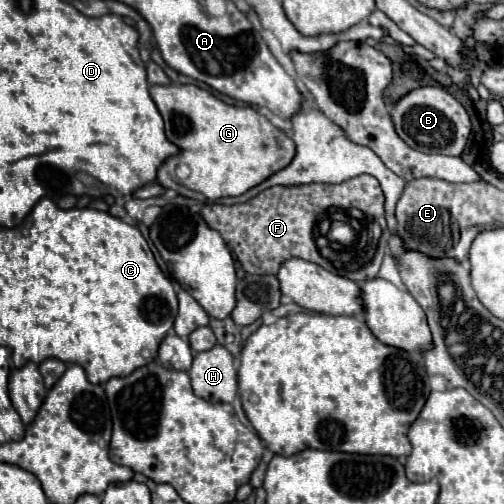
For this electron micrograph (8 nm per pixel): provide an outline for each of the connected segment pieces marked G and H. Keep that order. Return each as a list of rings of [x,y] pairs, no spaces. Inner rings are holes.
[[[194,84],[150,86],[164,124],[166,136],[180,148],[178,156],[168,158],[158,170],[164,188],[180,188],[202,194],[206,200],[240,196],[280,172],[296,156],[294,142],[270,124],[252,106],[232,106]]]
[[[214,346],[212,350],[196,354],[188,376],[194,394],[208,402],[232,402],[236,398],[238,376],[234,358],[224,346]]]

